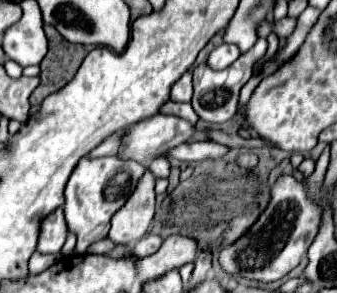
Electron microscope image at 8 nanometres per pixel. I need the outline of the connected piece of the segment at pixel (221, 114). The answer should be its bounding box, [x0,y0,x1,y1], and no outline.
[193,38,267,126]

